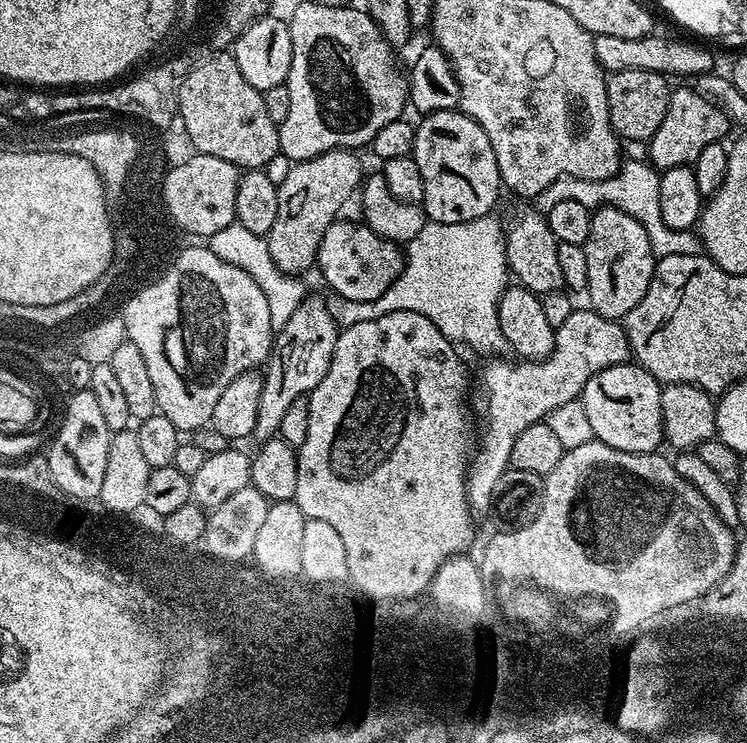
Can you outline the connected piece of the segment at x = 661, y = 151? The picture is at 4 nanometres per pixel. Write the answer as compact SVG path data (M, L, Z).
M695 87L672 88L670 102L666 106L666 118L662 118L662 126L652 135L647 145L648 152L652 155L651 163L657 169L665 170L670 167L682 167L693 164L706 150L706 146L719 144L725 138L730 121L727 114L713 100L703 96Z

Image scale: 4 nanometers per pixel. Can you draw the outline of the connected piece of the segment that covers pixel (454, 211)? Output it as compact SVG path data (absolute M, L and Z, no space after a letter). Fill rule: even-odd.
M459 110L429 112L421 120L424 121L415 125L416 141L412 147L411 157L416 160L422 174L422 186L425 187L422 207L425 217L433 224L453 224L470 222L474 218L489 215L500 192L502 193L502 185L498 162L494 158L494 146L490 146L490 138L486 138L486 130L482 130L478 122L474 122Z

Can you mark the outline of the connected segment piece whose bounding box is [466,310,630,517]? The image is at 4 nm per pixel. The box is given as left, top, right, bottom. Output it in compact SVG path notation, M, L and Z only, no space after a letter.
M574 310L570 318L566 318L566 322L562 322L562 326L555 329L555 333L556 347L544 360L508 364L512 362L504 358L492 358L487 361L488 365L480 372L480 392L484 395L484 425L480 428L480 449L477 450L476 457L474 457L474 452L466 468L468 507L477 517L493 511L494 501L497 499L494 486L498 486L498 478L502 478L502 474L510 466L510 450L514 446L514 438L518 438L518 434L522 434L526 426L541 423L548 413L553 412L558 406L577 399L592 376L598 375L602 370L615 364L629 363L628 339L624 333L623 323L607 320L604 316L599 316L597 312Z

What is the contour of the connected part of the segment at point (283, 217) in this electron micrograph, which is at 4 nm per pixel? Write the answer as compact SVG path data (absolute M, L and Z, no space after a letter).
M336 148L335 150L333 150L333 152L318 154L314 158L310 158L309 160L301 160L291 165L286 180L282 182L279 187L277 187L277 218L274 219L273 228L269 230L268 234L266 235L266 239L268 241L268 257L271 258L272 264L274 265L274 267L276 267L277 272L281 274L304 274L300 272L304 272L307 270L308 267L313 267L313 265L316 264L316 255L318 254L318 250L322 246L326 230L330 225L335 224L338 217L341 215L340 207L342 207L343 204L351 198L351 196L353 199L354 193L357 191L357 189L361 187L362 175L360 176L360 160L356 156L359 155L357 155L355 151L345 150L343 148Z

